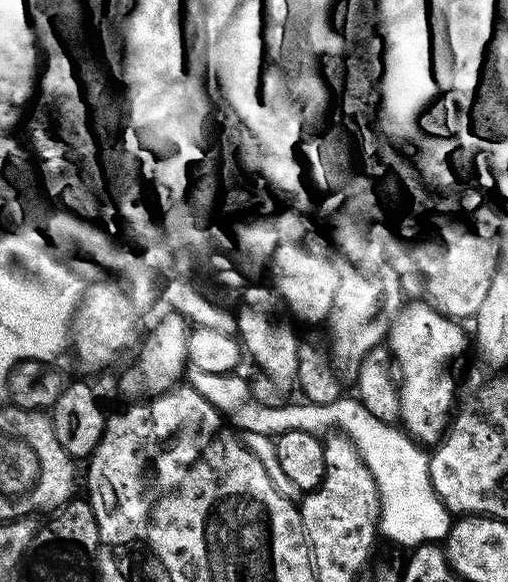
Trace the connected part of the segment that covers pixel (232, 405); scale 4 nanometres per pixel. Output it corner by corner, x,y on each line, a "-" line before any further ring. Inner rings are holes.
194,371
189,379
190,386
198,392
202,398
207,400
212,407
215,407
232,427
241,428
243,432
252,434
267,434
276,436
283,431
307,431
318,433
319,428
327,430
333,428
340,435
347,437
353,443
357,454
363,460
368,471
376,483
378,492
378,529
380,535
401,546
416,548
420,545
431,544
442,541
449,535
449,528
453,520
445,505
439,501
437,493
430,484
429,457
428,453
418,443
415,443
402,429
395,427
392,423
383,422
377,416
373,416
358,397
339,396
331,404
315,405
314,402
299,402
299,404
282,404
279,406
269,406
259,404
257,400
250,396
248,379
240,374
229,373
223,375
213,375

